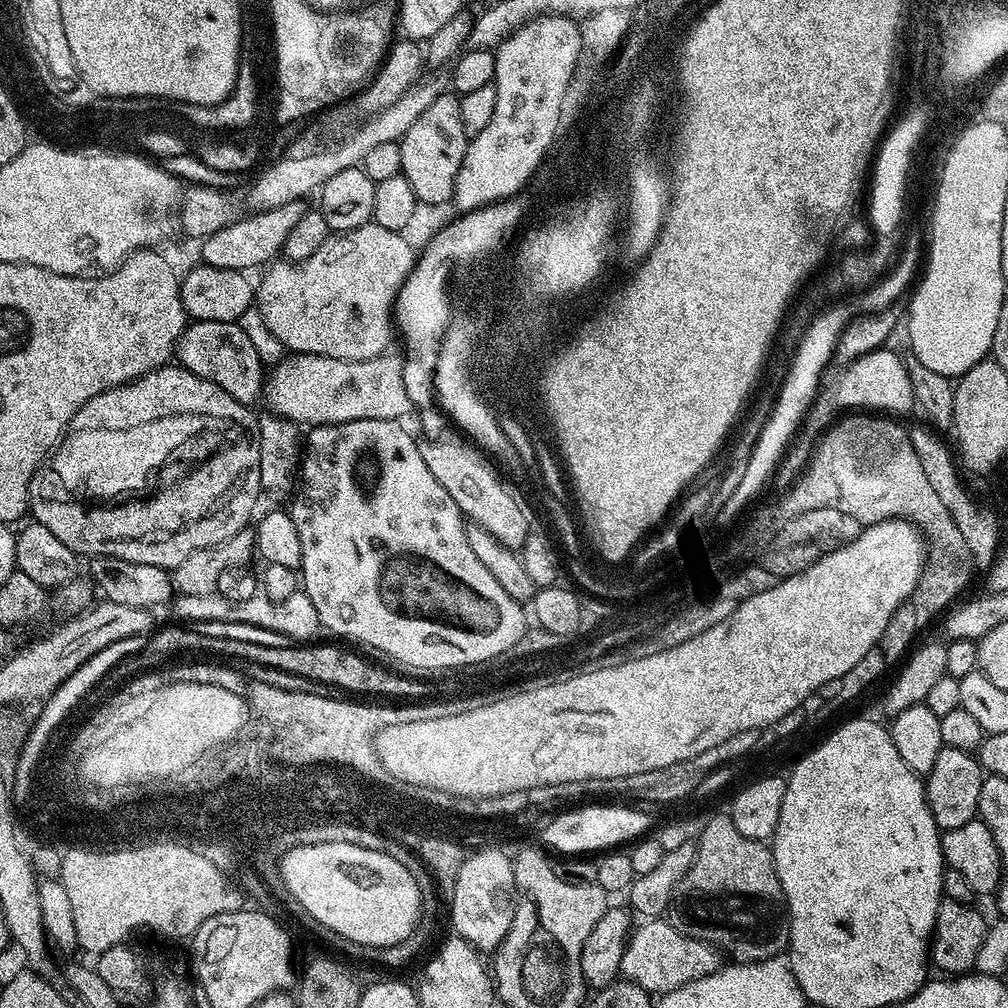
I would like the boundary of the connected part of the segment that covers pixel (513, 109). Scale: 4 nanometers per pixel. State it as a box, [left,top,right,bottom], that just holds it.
[452,16,582,213]

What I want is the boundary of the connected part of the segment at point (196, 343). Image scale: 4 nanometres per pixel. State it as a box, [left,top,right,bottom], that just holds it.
[176,320,264,405]

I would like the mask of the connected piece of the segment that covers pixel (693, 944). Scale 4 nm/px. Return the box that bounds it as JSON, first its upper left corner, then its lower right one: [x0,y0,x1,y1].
[620,918,722,994]

